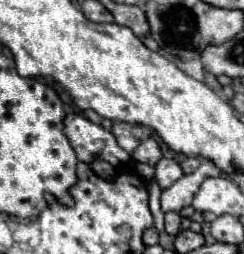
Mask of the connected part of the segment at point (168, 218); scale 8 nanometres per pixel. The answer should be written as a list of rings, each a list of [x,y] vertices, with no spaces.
[[[177,211],[165,213],[165,231],[169,235],[177,235],[181,231],[181,217],[179,217]]]

